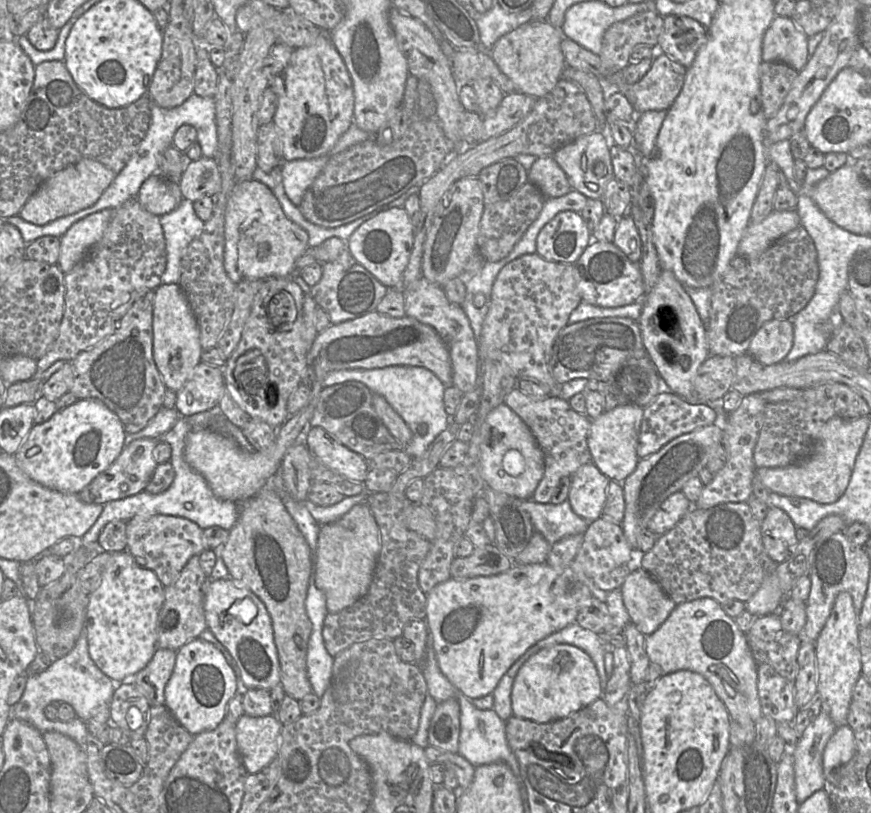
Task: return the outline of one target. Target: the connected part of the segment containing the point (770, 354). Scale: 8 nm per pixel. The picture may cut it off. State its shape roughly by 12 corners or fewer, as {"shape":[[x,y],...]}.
{"shape":[[788,319],[757,330],[748,353],[764,365],[785,359],[793,345]]}

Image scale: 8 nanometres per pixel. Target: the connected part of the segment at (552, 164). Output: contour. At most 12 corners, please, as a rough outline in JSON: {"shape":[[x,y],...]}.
{"shape":[[552,157],[537,158],[528,178],[546,198],[572,190]]}

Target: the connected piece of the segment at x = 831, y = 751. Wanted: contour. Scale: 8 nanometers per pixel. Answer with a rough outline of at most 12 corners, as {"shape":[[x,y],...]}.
{"shape":[[837,727],[823,752],[824,777],[855,754],[854,732]]}

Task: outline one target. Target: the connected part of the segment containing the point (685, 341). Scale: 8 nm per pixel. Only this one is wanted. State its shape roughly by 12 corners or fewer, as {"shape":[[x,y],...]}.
{"shape":[[661,270],[638,324],[647,355],[671,392],[700,400],[697,370],[710,355],[685,286]]}

